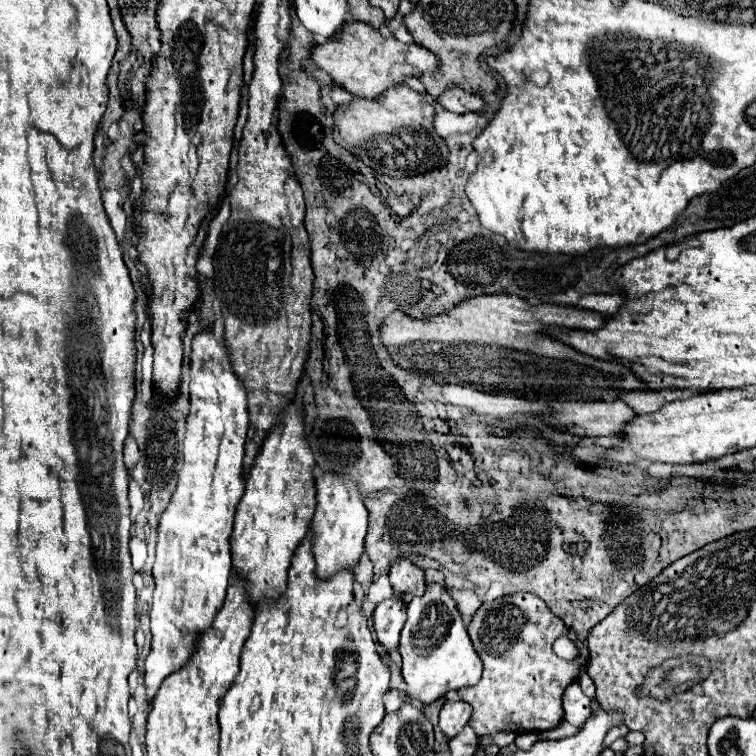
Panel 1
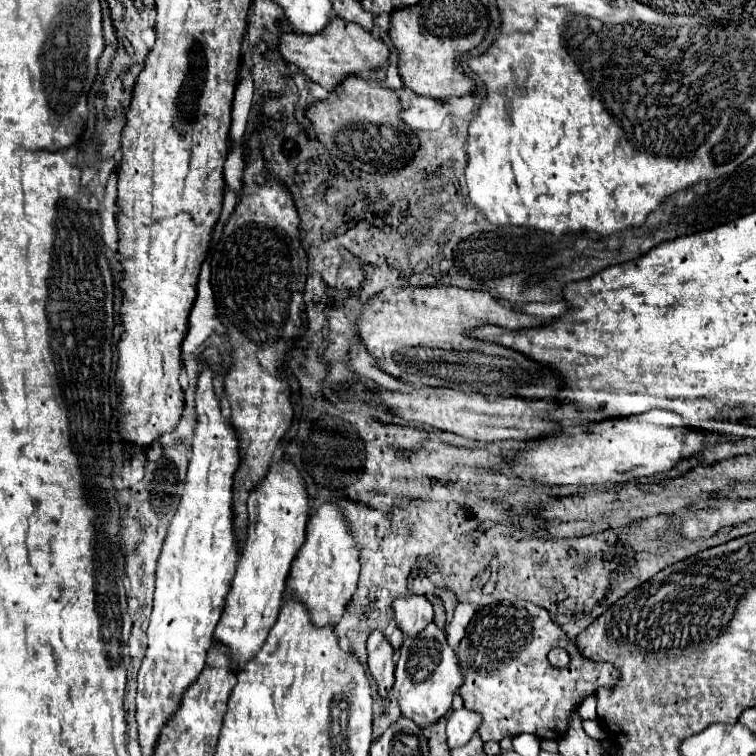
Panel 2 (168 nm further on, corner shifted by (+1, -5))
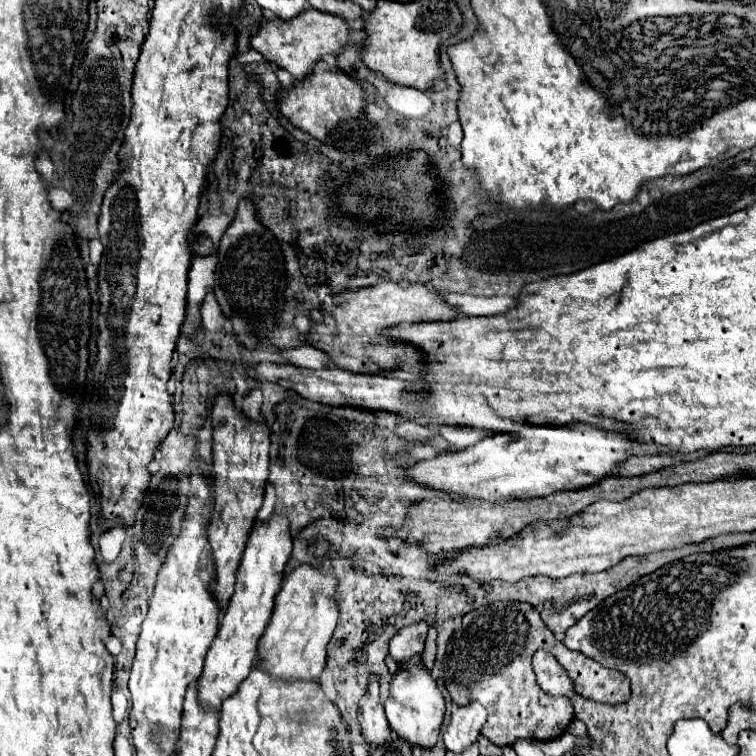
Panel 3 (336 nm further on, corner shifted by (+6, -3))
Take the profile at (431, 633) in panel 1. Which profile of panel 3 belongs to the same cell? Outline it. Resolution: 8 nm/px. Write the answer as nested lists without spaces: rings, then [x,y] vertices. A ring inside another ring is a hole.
[[[422,653],[400,663],[398,673],[392,675],[390,695],[384,703],[384,709],[390,727],[412,745],[432,747],[436,743],[440,725],[444,721],[444,697],[432,673],[422,665]]]

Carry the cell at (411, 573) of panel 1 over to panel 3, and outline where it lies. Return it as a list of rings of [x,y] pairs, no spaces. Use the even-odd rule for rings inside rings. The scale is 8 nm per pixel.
[[[416,621],[412,625],[402,627],[390,641],[390,655],[396,661],[402,661],[406,657],[422,653],[426,633],[428,633],[428,623],[426,621]]]

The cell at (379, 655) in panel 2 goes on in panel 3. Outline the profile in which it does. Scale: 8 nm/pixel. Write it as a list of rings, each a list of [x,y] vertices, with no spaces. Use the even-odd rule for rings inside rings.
[[[374,673],[368,675],[368,691],[358,703],[358,721],[362,733],[366,735],[366,743],[390,743],[390,727],[384,715],[384,707],[380,707],[380,687]]]

